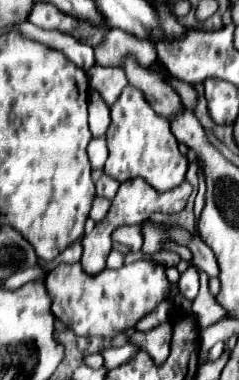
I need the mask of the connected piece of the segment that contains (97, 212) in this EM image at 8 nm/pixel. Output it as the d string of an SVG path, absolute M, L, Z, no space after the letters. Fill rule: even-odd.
M97 197L97 199L95 199L95 203L93 203L93 209L91 209L91 217L93 217L95 221L103 219L103 217L107 215L109 205L111 205L111 201L109 201L109 199L101 199L101 197Z

